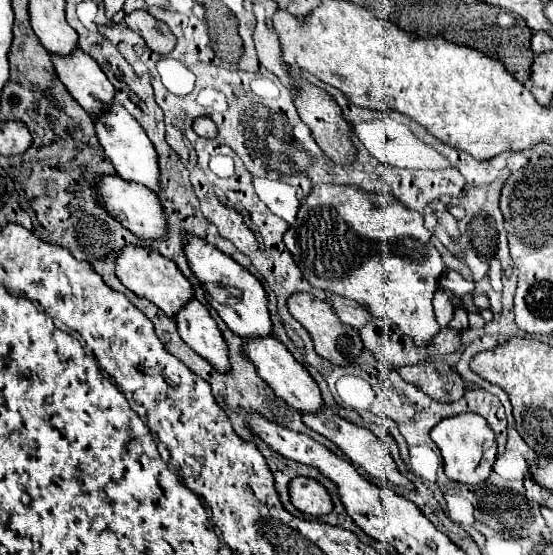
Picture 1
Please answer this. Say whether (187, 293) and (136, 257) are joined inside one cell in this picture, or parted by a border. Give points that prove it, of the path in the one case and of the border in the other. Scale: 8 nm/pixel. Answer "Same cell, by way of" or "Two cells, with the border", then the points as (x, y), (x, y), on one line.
Same cell, by way of (161, 279)

